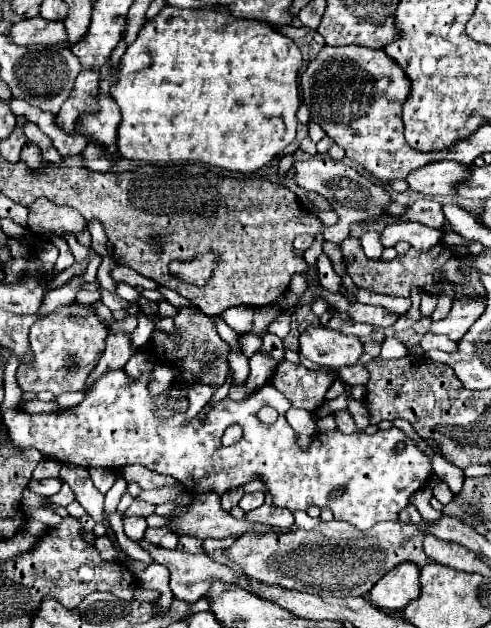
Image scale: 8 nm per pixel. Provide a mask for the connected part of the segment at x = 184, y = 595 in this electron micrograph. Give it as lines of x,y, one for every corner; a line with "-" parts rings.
144,541
140,545
150,551
156,563
162,563
170,569
170,589
176,599
186,603
196,603
214,577
224,581
236,581
236,573
226,565
212,561
208,555
190,555
178,549
150,549

